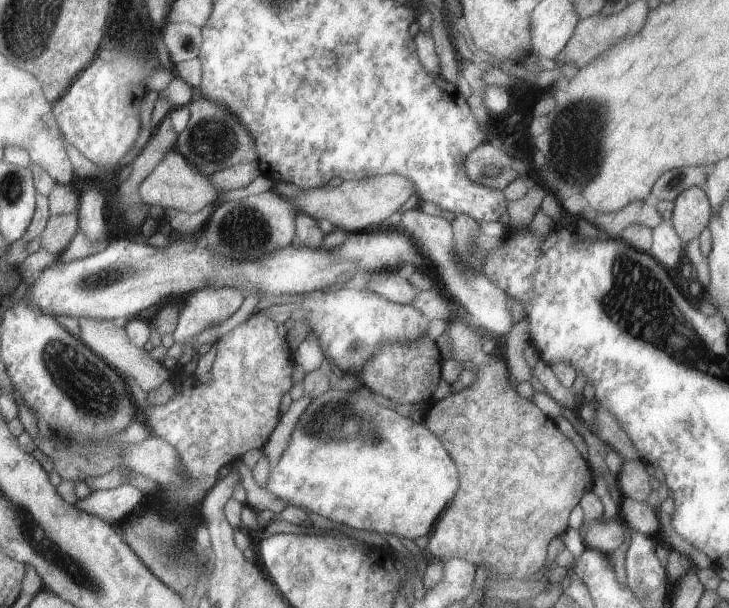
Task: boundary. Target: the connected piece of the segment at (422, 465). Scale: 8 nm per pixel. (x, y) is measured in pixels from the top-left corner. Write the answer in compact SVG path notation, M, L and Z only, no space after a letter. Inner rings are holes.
M330 388L326 394L313 398L302 412L288 448L270 469L266 490L288 505L300 506L348 528L394 534L410 540L432 534L437 520L458 490L456 463L442 441L424 423L418 424L396 410L380 406L365 390L359 395ZM342 396L356 414L362 414L360 432L352 440L342 440Z

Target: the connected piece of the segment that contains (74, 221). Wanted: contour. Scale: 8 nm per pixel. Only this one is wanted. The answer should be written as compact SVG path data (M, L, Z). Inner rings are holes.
M78 211L51 216L41 234L41 248L58 257L80 229Z

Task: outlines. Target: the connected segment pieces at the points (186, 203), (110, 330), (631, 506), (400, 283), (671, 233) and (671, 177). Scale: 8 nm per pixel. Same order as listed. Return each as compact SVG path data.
M176 148L166 152L166 156L162 158L158 166L151 170L150 174L146 175L146 178L139 186L139 194L142 201L148 206L160 208L161 210L166 208L179 210L186 214L198 212L206 204L216 202L218 196L221 196L221 192L218 192L210 184L210 179L204 174L200 174L200 170L190 164Z
M76 318L80 324L80 339L85 345L90 346L98 356L102 356L114 370L124 378L134 378L135 383L147 394L155 394L166 380L170 381L170 371L162 362L154 360L150 352L144 347L138 348L130 342L125 328L125 320L98 320L96 318Z
M624 497L620 508L620 516L632 531L638 530L642 534L659 537L658 513L646 502L638 502L638 500Z
M376 272L366 287L380 296L384 296L390 302L396 302L401 305L411 305L414 298L420 294L410 281L403 274L395 272Z
M664 221L653 228L653 245L649 255L653 256L665 269L672 270L680 262L685 249L681 238L673 227L673 221Z
M706 165L670 169L656 180L650 194L660 201L674 202L682 191L692 186L704 187L706 178L708 178Z

